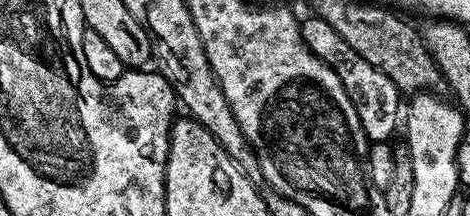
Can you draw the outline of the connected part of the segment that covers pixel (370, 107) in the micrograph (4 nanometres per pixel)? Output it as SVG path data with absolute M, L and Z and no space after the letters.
M317 16L309 17L303 17L300 22L302 38L306 41L306 46L321 62L327 62L336 72L336 76L340 76L340 84L344 84L356 108L356 116L360 116L360 124L364 128L367 139L371 143L390 142L393 139L394 129L397 126L399 129L400 126L400 106L398 110L400 91L396 88L396 84L392 84L392 80L388 80L388 76L380 72L380 68L372 68L372 64L368 64L364 56L356 56L356 52L352 52L352 48L344 44L340 32L332 28L332 24L320 20Z

